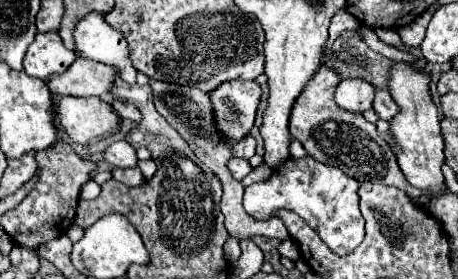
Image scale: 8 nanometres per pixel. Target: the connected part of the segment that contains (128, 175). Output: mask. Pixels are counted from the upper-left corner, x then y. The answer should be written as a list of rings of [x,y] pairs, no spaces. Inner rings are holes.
[[[128,167],[128,169],[114,169],[112,171],[114,179],[120,181],[120,183],[126,183],[130,187],[136,187],[136,185],[142,185],[144,183],[144,175],[138,167]]]

